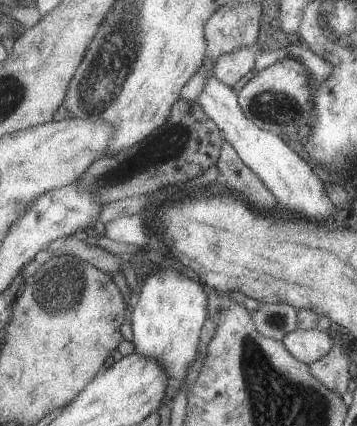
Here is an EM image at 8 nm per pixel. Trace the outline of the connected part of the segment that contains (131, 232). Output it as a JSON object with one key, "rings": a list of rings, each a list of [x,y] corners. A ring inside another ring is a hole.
{"rings":[[[141,213],[131,216],[118,216],[104,224],[104,233],[108,239],[122,243],[132,243],[135,247],[142,247],[146,243],[144,237],[145,227],[144,218]]]}

